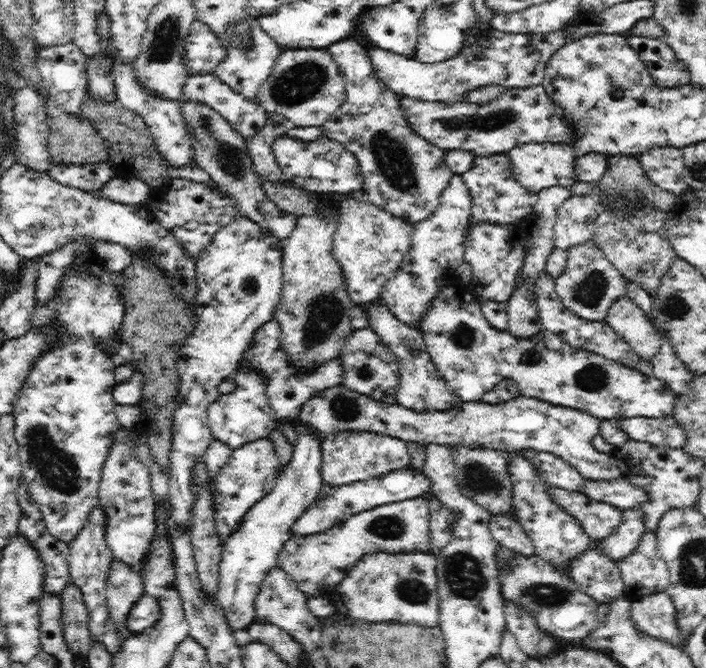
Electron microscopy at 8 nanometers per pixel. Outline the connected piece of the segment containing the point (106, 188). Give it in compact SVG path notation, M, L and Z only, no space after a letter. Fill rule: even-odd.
M136 177L129 179L112 178L97 190L112 202L130 205L146 205L150 201L150 193L152 192L146 183L136 179Z

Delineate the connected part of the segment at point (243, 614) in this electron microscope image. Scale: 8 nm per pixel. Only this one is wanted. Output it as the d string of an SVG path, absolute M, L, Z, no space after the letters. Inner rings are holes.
M298 422L295 425L295 431L298 433L298 440L296 440L296 444L293 444L293 457L289 464L279 472L274 488L250 508L249 514L243 519L240 530L236 530L234 534L230 535L222 549L216 601L222 607L223 616L226 617L231 632L235 630L248 632L249 626L256 620L255 600L261 589L262 581L270 570L277 567L278 555L294 533L292 532L293 524L299 520L300 516L303 516L305 510L319 497L319 493L326 489L324 478L321 475L324 451L321 449L322 439L316 435L317 429L314 429L310 423Z

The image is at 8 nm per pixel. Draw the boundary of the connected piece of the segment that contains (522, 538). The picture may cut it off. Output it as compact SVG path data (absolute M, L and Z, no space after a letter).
M491 516L489 531L502 549L524 556L535 554L532 539L524 532L522 525L513 518Z

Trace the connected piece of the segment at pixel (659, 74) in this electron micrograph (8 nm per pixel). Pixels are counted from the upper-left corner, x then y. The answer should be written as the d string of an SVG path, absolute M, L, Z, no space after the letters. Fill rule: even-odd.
M627 36L628 44L641 57L653 81L662 88L679 87L690 83L690 71L678 60L670 45L662 39Z

